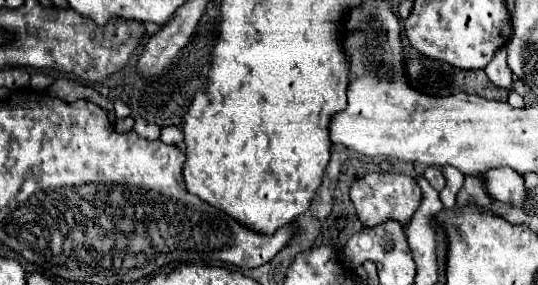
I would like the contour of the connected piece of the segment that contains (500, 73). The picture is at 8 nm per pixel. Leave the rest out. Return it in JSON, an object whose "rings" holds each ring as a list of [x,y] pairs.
{"rings":[[[499,48],[499,52],[495,52],[493,60],[485,66],[485,74],[495,86],[511,90],[513,76],[511,76],[511,70],[509,70],[507,60],[505,60],[505,48]]]}

